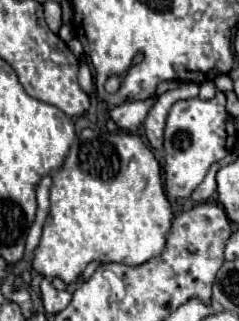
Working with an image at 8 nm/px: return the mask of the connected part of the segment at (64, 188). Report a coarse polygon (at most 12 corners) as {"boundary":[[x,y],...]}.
{"boundary":[[83,130],[53,172],[33,268],[161,254],[173,210],[129,132]]}

